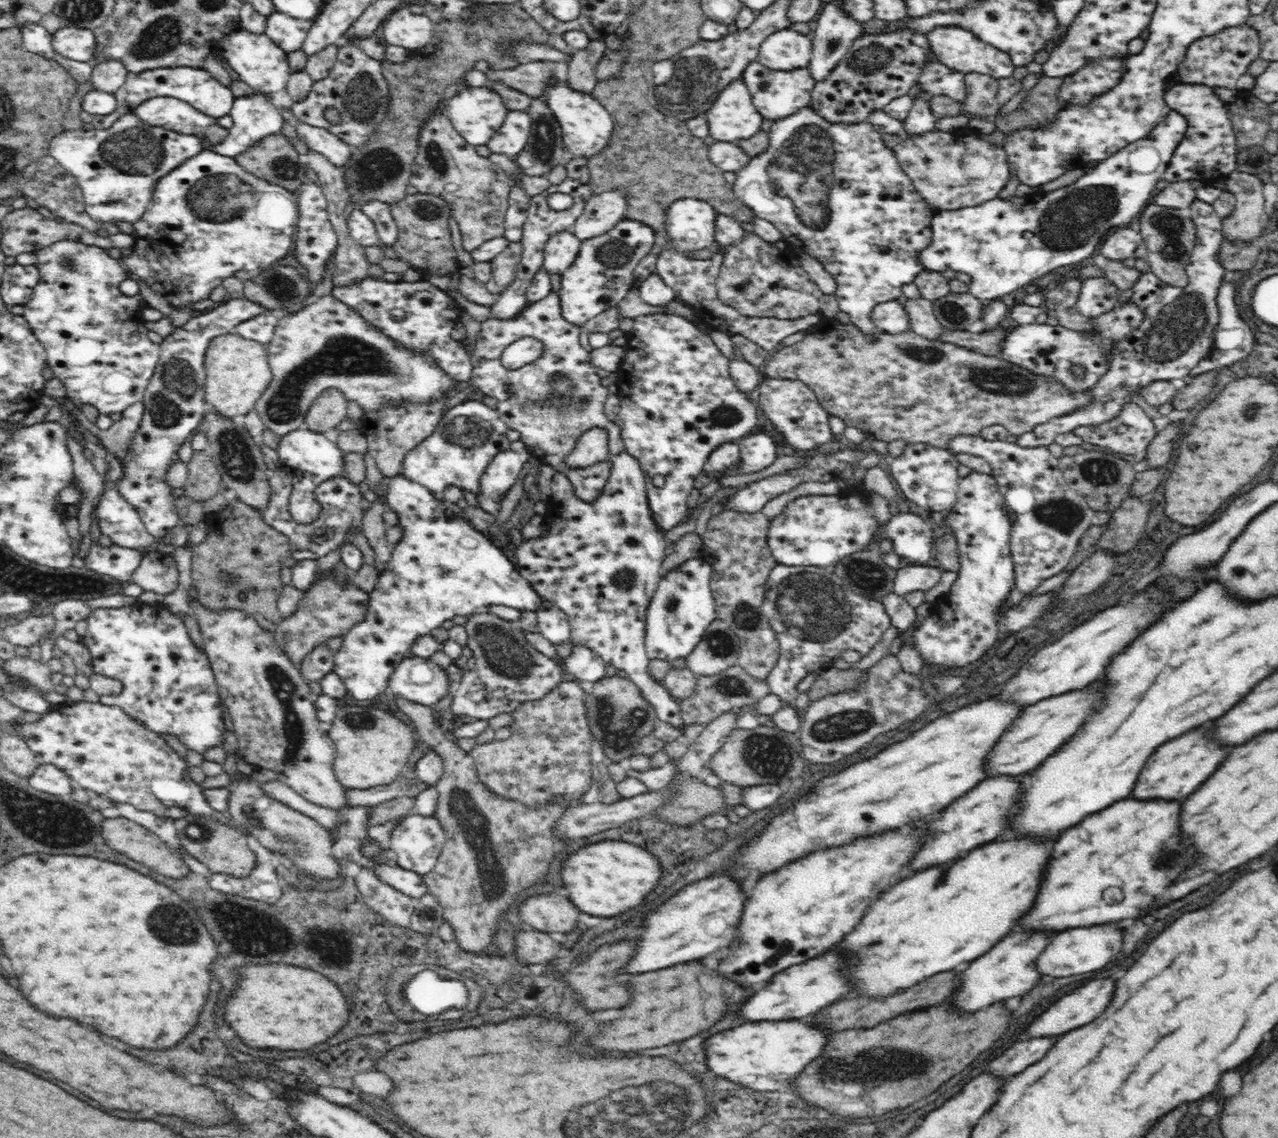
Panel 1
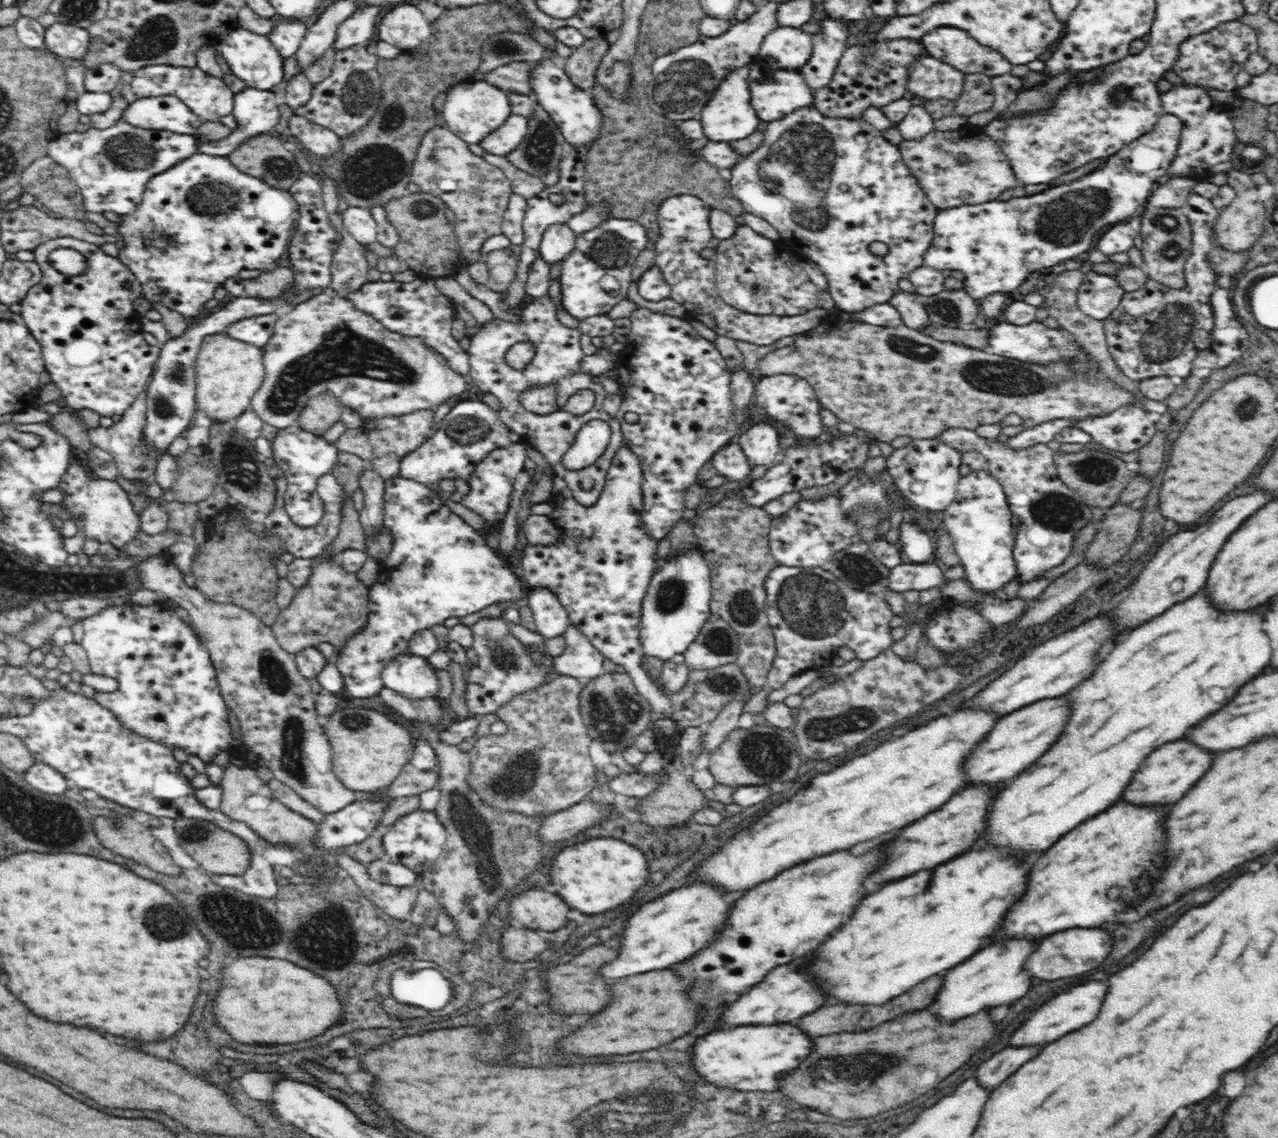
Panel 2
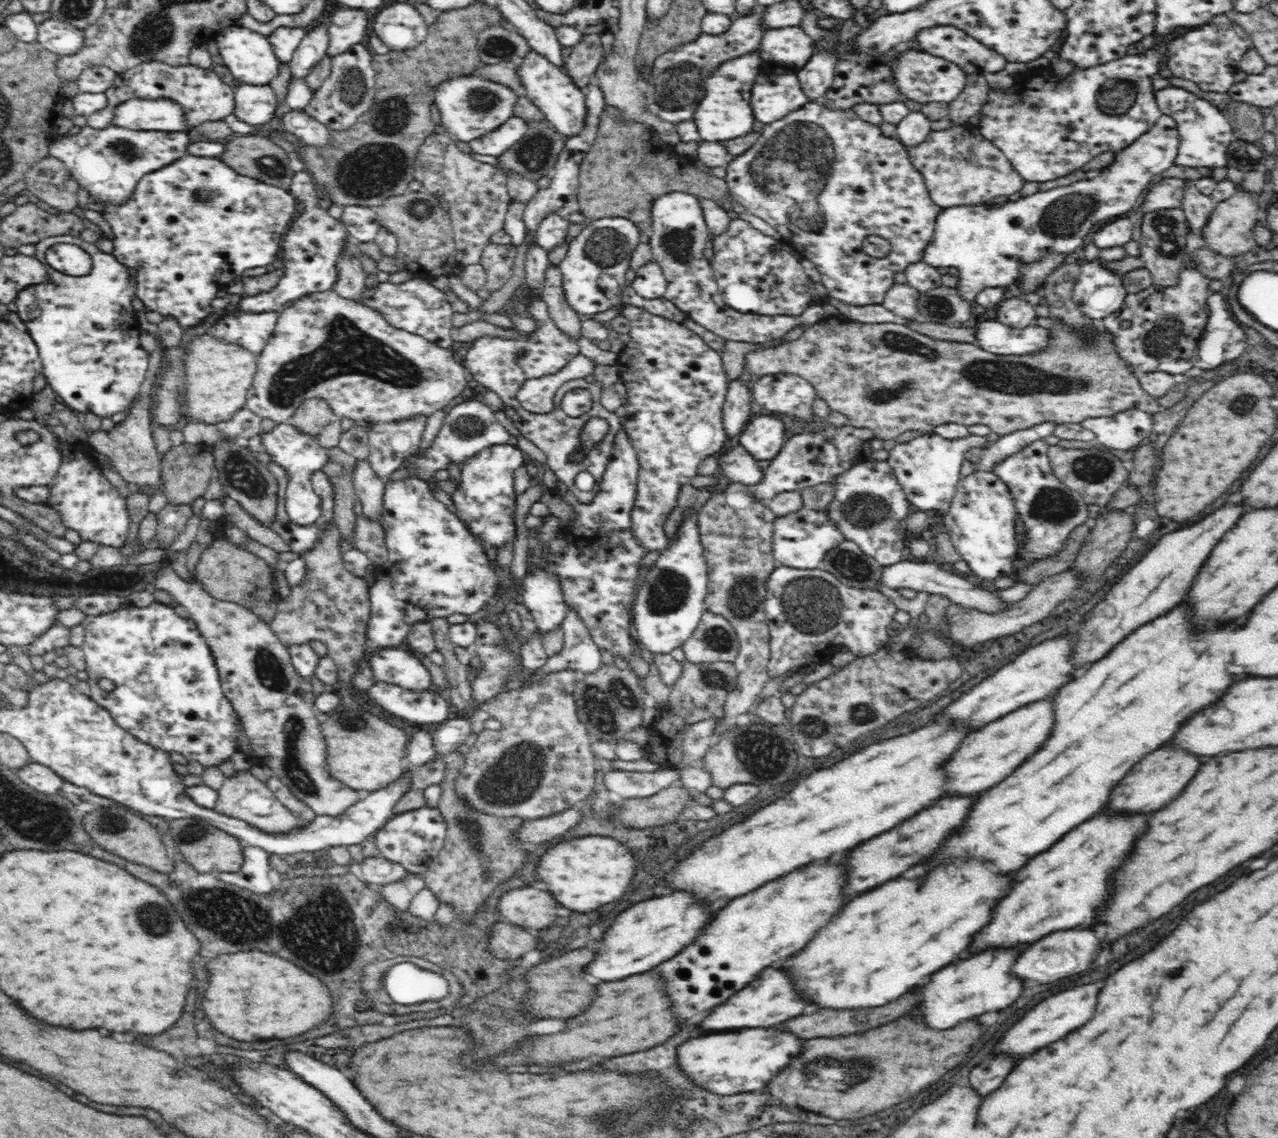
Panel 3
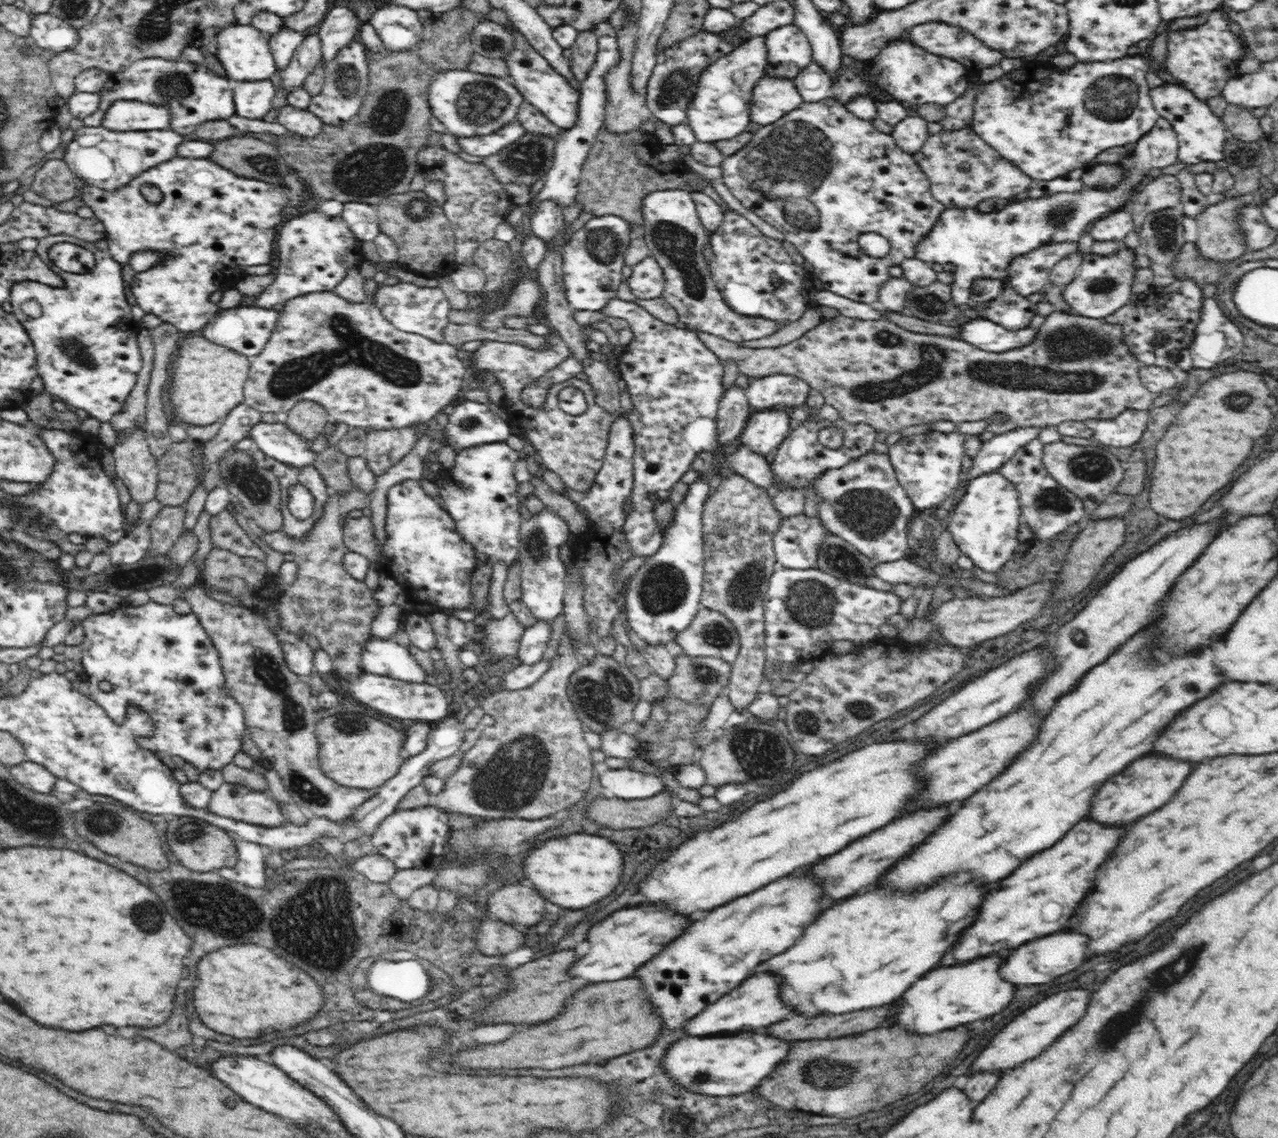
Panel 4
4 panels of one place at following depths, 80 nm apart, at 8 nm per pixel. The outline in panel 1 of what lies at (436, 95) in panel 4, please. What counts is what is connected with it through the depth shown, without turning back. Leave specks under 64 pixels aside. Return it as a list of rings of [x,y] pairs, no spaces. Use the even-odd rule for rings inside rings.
[[[488,84],[478,88],[468,87],[448,99],[447,112],[456,132],[472,147],[486,145],[502,127],[509,112],[502,97]]]

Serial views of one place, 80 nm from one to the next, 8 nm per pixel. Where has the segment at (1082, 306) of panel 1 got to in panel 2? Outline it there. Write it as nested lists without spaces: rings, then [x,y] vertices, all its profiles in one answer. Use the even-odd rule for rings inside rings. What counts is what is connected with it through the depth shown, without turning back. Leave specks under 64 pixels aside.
[[[1089,270],[1083,274],[1078,286],[1076,307],[1096,322],[1101,322],[1118,308],[1124,293],[1115,277]]]

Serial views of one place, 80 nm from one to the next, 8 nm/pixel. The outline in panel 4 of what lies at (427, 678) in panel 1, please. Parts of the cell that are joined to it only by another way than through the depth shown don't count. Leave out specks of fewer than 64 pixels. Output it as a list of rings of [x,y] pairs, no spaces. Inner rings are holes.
[[[370,636],[361,652],[363,670],[375,675],[390,676],[406,683],[426,683],[428,674],[410,655],[406,646],[391,639]]]

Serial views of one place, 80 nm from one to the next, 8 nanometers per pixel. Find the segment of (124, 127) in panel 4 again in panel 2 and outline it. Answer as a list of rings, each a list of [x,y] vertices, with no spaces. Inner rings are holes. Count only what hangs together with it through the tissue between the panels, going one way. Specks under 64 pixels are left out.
[[[176,96],[135,99],[123,111],[121,120],[135,128],[161,129],[178,134],[197,134],[202,120]]]

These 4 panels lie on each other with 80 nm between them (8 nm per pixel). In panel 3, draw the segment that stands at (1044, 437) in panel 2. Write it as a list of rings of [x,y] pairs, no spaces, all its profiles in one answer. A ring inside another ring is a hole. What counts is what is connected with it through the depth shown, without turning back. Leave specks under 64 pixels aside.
[[[1045,422],[1034,427],[998,435],[981,449],[978,461],[975,463],[976,471],[992,471],[995,464],[1004,460],[1012,453],[1020,452],[1036,440],[1043,440],[1045,436],[1053,434],[1056,424]]]

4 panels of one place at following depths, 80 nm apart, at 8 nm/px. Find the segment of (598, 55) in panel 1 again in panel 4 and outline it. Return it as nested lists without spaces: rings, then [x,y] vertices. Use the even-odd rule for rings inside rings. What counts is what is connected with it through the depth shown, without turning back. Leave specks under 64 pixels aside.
[[[593,30],[578,31],[576,40],[571,46],[571,69],[576,81],[584,81],[588,70],[592,68],[598,52],[597,36]]]

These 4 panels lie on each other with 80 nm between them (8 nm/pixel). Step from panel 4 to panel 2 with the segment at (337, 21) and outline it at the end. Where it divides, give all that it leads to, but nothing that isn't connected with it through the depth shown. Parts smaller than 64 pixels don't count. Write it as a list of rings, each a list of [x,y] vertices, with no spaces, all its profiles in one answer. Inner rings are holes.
[[[359,6],[358,10],[337,28],[337,37],[332,46],[334,50],[341,51],[354,45],[370,44],[375,37],[376,22],[388,8],[390,6]]]

